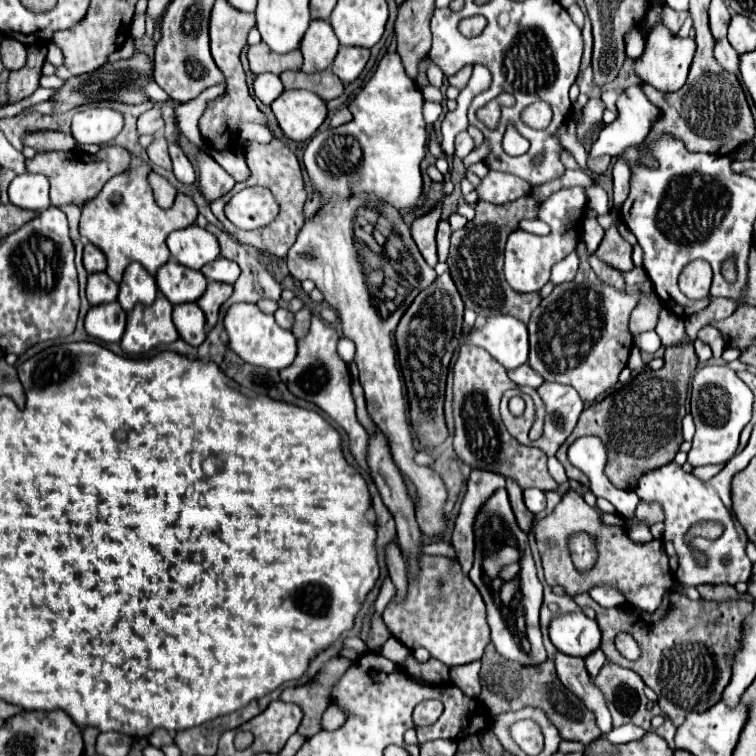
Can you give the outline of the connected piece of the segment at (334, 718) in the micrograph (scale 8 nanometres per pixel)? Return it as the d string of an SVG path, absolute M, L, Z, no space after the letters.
M328 706L328 710L324 712L324 716L322 716L322 730L336 730L336 728L340 728L342 724L344 724L344 712L340 710L340 708L336 708L336 706Z

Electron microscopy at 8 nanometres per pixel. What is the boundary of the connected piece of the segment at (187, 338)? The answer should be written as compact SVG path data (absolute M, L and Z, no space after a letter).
M192 302L192 304L174 306L172 322L174 322L176 330L180 332L180 338L184 342L188 342L190 346L200 346L204 342L206 318L204 318L204 312L200 312L198 304Z

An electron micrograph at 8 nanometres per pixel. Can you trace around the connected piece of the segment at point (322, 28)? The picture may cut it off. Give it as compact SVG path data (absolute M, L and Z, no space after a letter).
M312 20L308 32L300 42L300 52L304 54L302 70L306 74L326 70L332 64L334 56L338 54L338 48L340 44L332 26L324 20Z

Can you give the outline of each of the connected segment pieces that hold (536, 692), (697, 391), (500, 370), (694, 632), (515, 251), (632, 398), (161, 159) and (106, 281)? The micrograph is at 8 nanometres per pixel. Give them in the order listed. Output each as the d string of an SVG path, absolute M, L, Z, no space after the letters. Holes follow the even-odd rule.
M488 644L484 656L482 656L482 670L480 670L480 702L486 708L488 714L498 716L502 712L516 712L520 708L526 706L540 706L548 720L558 728L560 736L564 740L578 740L582 744L590 744L592 740L596 740L602 732L596 726L596 718L594 714L584 706L584 702L574 696L570 690L564 690L562 682L556 678L556 670L554 670L554 662L546 660L540 666L522 666L522 664L514 664L512 660L504 660L494 648L492 644Z
M704 366L694 374L692 394L690 394L690 412L696 422L696 434L692 450L688 452L688 462L692 466L722 464L728 462L736 448L742 428L752 418L752 390L736 376L728 366Z
M462 344L454 364L454 450L462 462L472 468L492 470L506 478L514 478L522 488L540 488L542 492L556 490L558 484L546 468L546 454L534 446L522 446L508 434L502 424L498 404L506 390L517 388L508 378L506 368L500 366L486 350Z
M674 590L666 592L664 606L654 614L646 614L632 606L600 608L596 610L596 622L602 630L600 650L614 664L634 670L642 676L644 684L658 694L660 710L680 726L688 712L702 712L720 702L722 692L732 676L732 658L740 648L742 640L742 620L752 612L752 604L746 600L688 600ZM618 632L628 632L634 636L642 654L636 662L626 660L614 646L614 636Z
M580 186L564 188L560 192L554 192L540 206L540 220L544 220L552 228L552 232L548 236L536 236L536 234L524 232L524 230L512 232L508 236L504 274L512 288L522 293L535 292L550 280L550 268L556 262L564 260L576 248L576 242L578 242L580 230L582 230L584 208L586 208L584 188L580 188Z
M692 344L684 346L668 346L664 354L664 366L660 370L642 370L634 376L632 382L622 386L620 390L608 394L602 402L588 406L578 420L572 436L560 446L556 458L562 462L566 476L570 480L588 486L588 478L582 472L574 472L574 466L568 462L568 448L576 438L582 436L598 436L608 444L610 462L608 474L610 482L616 488L632 490L638 484L638 478L654 468L660 468L674 460L676 452L680 450L682 438L682 418L686 414L686 396L688 396L688 382L698 366L698 356Z
M162 136L156 138L156 142L150 144L146 150L148 150L148 156L150 156L152 164L158 164L158 166L162 166L166 170L172 170L172 160L168 156L168 142L166 142L166 138L162 138Z
M90 274L88 276L88 286L86 286L86 298L92 306L104 304L104 302L114 302L118 296L118 284L106 274Z

